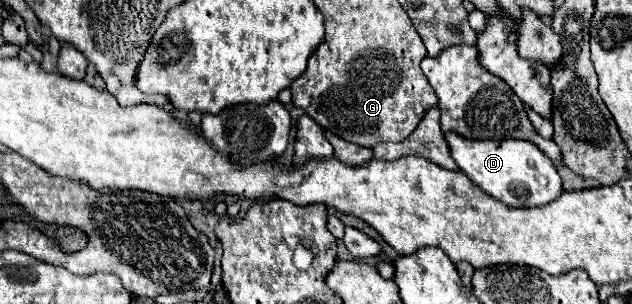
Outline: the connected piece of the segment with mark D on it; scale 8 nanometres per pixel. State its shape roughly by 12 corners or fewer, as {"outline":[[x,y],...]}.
{"outline":[[445,134],[457,166],[495,200],[545,206],[563,192],[527,140]]}

